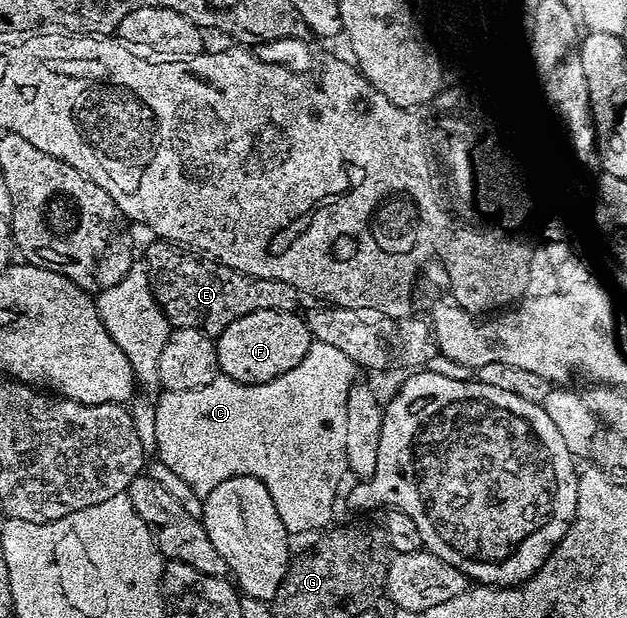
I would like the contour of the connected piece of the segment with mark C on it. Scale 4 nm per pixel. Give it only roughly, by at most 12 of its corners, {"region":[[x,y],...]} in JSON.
{"region":[[312,340],[269,383],[160,392],[155,449],[196,493],[256,477],[328,528],[355,361]]}

